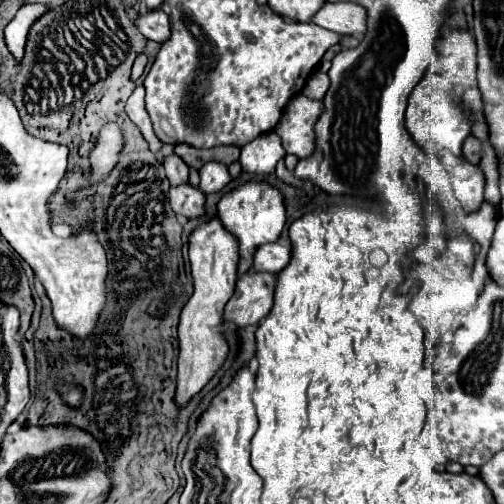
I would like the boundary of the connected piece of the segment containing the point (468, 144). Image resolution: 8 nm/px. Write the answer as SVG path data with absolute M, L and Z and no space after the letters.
M467 137L465 143L463 143L463 157L465 157L469 163L477 165L479 159L481 159L481 147L483 147L481 141L477 141L475 137Z

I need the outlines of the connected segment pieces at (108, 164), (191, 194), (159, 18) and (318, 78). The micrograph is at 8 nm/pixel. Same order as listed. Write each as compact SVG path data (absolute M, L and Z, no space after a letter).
M107 123L99 131L97 143L91 149L89 163L91 163L91 179L89 185L95 185L99 181L105 181L109 173L117 167L119 155L123 151L123 131L117 123Z
M189 183L169 189L169 205L177 215L197 219L205 215L205 195Z
M163 11L141 13L141 17L137 19L137 27L141 29L141 33L145 33L147 39L157 43L165 43L171 37L169 17Z
M315 71L315 73L309 77L309 81L305 83L303 95L309 97L309 99L317 99L317 101L321 101L321 99L325 97L327 89L329 89L329 77L327 77L327 73Z

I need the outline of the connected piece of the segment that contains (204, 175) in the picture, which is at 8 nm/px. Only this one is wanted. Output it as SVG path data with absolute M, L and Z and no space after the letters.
M215 161L203 165L199 175L201 175L201 191L203 193L217 193L231 181L227 167L221 163L215 163Z

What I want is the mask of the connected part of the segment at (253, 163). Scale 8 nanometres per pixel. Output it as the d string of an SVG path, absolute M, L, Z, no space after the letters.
M265 133L241 149L241 169L253 175L271 175L275 173L277 163L285 157L281 137L277 133Z

